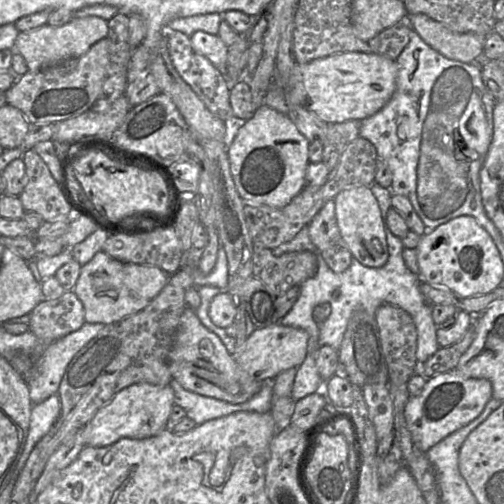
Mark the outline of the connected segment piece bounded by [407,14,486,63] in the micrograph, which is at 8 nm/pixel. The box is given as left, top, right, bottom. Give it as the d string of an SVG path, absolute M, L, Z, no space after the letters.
M424 14L407 15L413 30L432 49L444 57L471 63L484 51L486 37L475 33L456 33Z

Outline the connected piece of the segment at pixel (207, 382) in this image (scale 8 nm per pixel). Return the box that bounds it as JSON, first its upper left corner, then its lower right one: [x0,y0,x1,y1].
[168,307,263,404]

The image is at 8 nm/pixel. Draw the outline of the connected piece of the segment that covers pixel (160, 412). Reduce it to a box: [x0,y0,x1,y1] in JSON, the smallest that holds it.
[81,383,174,447]

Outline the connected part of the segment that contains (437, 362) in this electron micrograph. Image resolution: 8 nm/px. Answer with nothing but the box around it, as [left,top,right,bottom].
[416,319,476,379]

